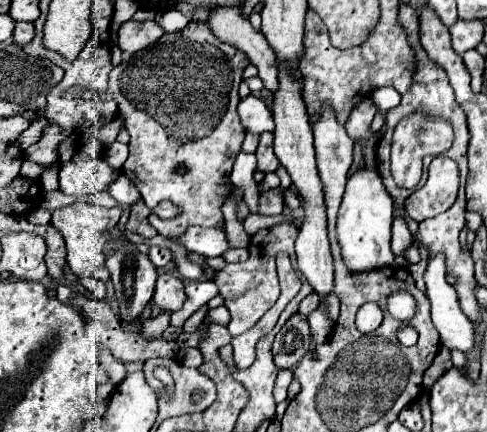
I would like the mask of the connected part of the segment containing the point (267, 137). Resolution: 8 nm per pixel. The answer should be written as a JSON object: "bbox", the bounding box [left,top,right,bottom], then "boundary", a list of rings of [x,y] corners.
{"bbox":[257,134,279,172],"boundary":[[[261,134],[261,142],[257,148],[257,168],[261,172],[275,172],[279,168],[277,156],[273,154],[273,134]]]}

